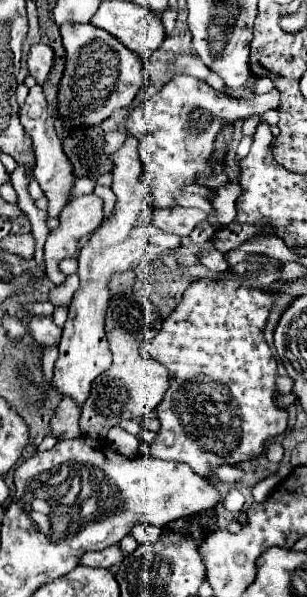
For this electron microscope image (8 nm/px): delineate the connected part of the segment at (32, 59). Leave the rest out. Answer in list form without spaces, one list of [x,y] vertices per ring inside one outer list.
[[[33,44],[29,48],[27,68],[29,74],[37,80],[37,84],[43,84],[47,80],[51,66],[53,66],[53,50],[47,44]]]

